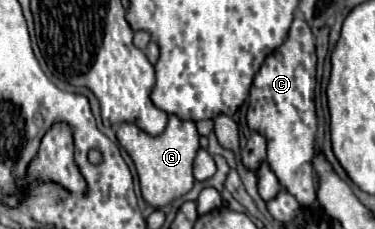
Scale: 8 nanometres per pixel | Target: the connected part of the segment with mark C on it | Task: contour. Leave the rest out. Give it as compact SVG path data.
M295 17L287 41L267 55L259 73L253 79L249 93L247 125L249 129L265 135L267 139L267 161L279 183L303 205L315 203L315 179L311 159L315 155L315 37L309 25Z

